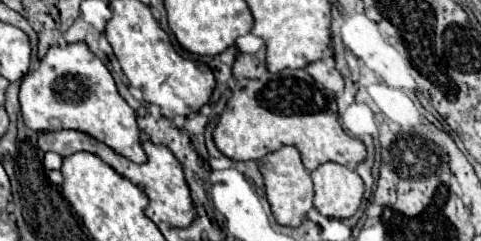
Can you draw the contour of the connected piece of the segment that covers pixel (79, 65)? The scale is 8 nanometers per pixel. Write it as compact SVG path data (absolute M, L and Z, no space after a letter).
M85 43L49 47L39 69L23 77L19 103L23 121L33 131L75 129L105 143L117 155L123 155L133 163L141 165L147 161L135 111L119 95L105 63L95 57Z

